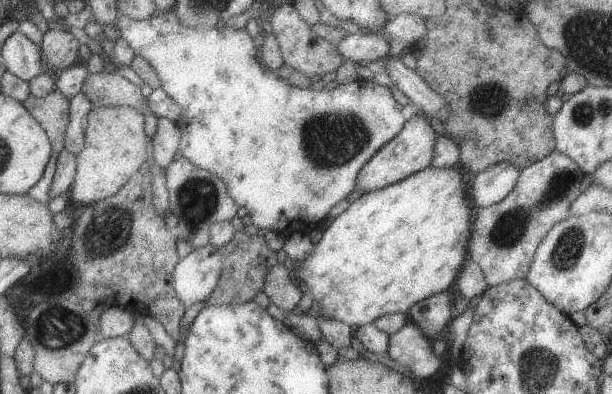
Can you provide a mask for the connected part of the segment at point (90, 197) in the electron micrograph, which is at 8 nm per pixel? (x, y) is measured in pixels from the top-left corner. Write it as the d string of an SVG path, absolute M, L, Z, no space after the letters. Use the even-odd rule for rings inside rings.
M93 107L87 113L83 150L76 154L76 173L68 190L68 200L85 206L113 196L144 164L147 146L149 142L144 132L144 116L137 109Z

